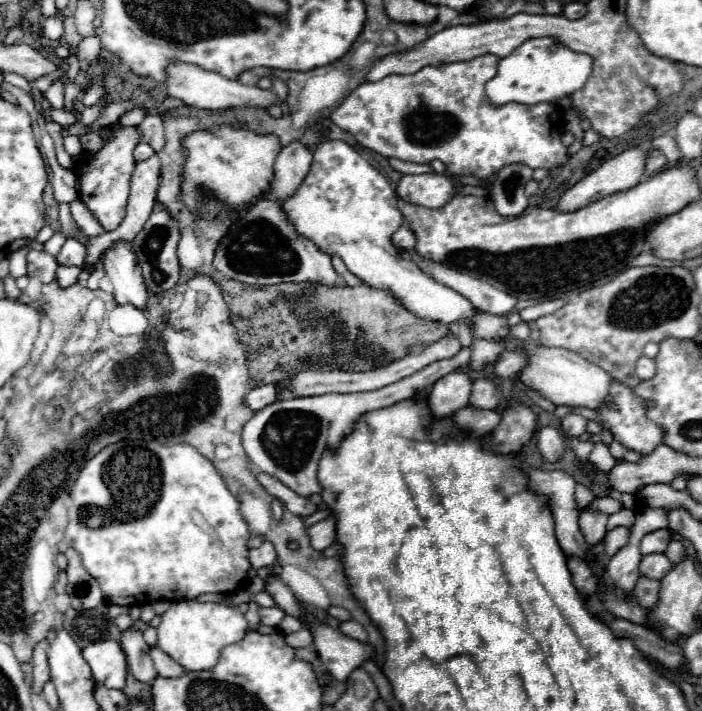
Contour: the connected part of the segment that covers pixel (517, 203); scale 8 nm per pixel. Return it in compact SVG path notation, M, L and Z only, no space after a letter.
M524 164L504 166L496 174L490 198L494 200L498 214L518 216L520 212L524 212L524 208L528 206L528 198L524 196L524 186L528 180L532 180L532 168Z

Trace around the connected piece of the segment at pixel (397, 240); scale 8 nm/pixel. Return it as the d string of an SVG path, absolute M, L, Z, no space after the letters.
M402 224L402 226L392 234L392 244L396 246L396 250L398 250L400 254L410 252L410 250L414 250L416 236L414 236L414 232L412 232L406 224Z

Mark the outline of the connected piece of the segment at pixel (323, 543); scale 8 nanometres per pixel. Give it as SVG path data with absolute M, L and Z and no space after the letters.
M330 516L310 528L310 540L316 550L326 550L336 540L336 516Z

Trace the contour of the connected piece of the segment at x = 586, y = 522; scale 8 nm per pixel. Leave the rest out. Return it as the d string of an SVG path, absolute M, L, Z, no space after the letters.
M584 510L580 514L580 532L588 540L588 544L598 544L606 536L606 520L608 516L594 510Z

